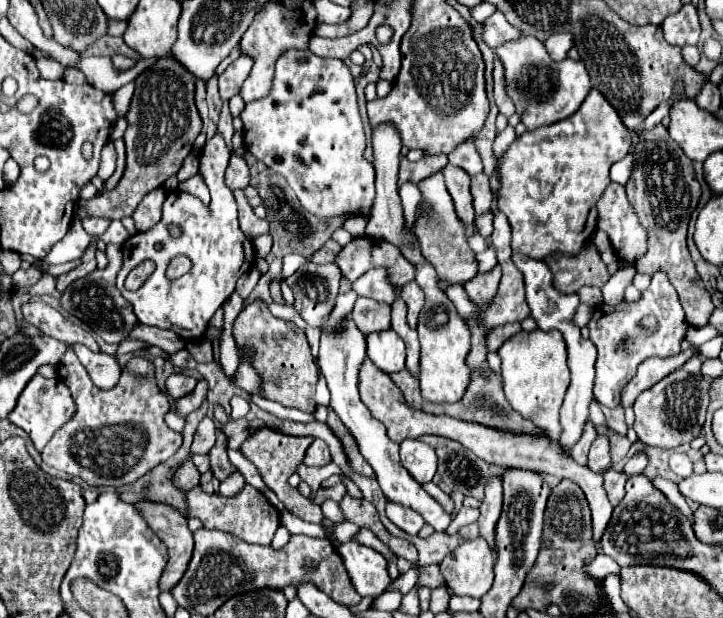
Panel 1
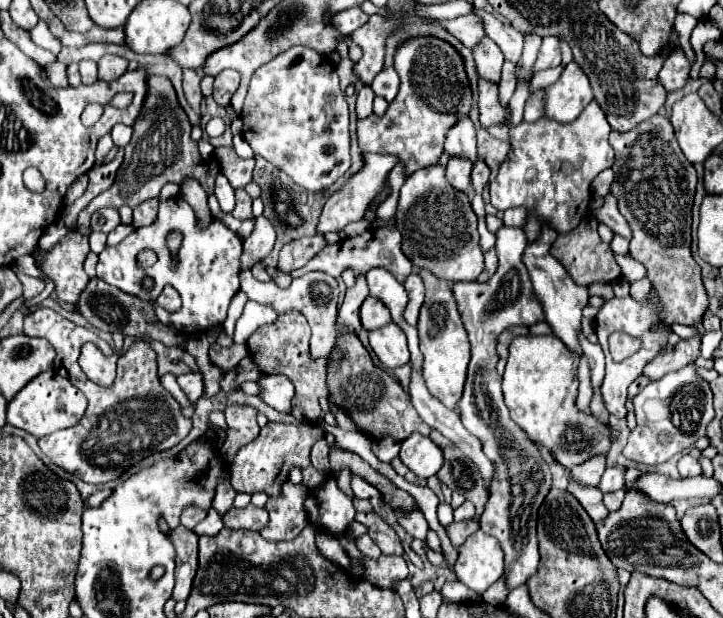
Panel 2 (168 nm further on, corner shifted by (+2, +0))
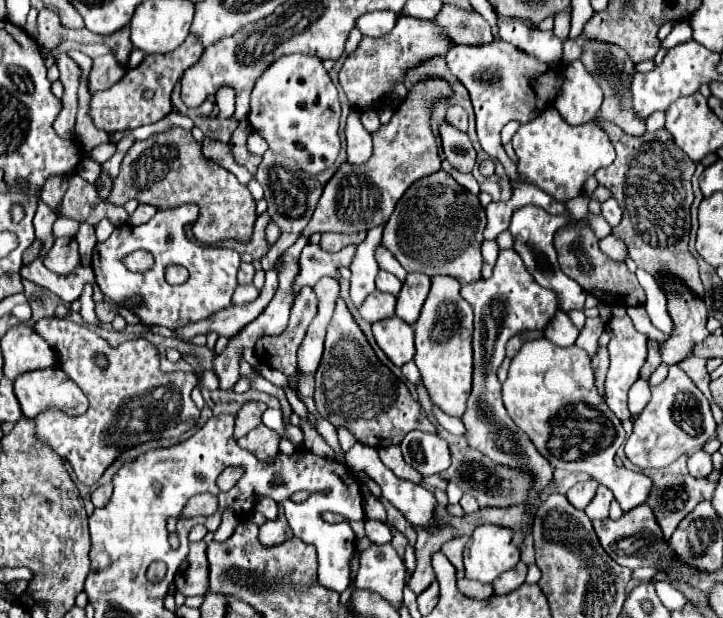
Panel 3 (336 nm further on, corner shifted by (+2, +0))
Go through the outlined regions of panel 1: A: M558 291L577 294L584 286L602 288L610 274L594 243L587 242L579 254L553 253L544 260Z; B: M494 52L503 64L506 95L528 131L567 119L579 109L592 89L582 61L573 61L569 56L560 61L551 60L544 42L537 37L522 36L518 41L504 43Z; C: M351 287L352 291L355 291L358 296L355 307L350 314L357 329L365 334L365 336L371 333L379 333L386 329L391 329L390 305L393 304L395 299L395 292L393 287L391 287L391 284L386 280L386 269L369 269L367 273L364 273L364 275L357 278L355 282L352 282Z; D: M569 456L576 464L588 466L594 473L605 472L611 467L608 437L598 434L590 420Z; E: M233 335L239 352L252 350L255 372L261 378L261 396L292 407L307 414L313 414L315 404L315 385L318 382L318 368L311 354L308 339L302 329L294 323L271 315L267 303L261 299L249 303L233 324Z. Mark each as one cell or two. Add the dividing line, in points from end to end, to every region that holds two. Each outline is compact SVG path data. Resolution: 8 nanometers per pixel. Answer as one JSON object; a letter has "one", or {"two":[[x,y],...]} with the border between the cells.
{"A":"one","B":"one","C":{"two":[[358,296],[373,298],[386,302],[389,305]]},"D":{"two":[[597,433],[588,450],[588,465]]},"E":"one"}

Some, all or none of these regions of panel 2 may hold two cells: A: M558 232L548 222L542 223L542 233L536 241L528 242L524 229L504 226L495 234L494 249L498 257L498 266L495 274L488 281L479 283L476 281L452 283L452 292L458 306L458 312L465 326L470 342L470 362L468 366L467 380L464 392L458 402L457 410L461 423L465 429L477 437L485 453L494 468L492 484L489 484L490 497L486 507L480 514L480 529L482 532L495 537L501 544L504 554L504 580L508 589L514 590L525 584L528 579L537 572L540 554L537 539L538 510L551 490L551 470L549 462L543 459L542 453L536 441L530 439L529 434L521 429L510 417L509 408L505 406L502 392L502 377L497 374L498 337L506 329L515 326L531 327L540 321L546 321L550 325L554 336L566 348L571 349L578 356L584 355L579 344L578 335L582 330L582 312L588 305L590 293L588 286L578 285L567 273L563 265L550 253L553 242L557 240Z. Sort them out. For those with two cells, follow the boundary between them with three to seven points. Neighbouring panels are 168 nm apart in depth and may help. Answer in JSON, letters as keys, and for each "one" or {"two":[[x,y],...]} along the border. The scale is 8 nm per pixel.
{"A":{"two":[[528,242],[521,253],[521,260],[531,281],[533,295],[541,304],[544,320]]}}

